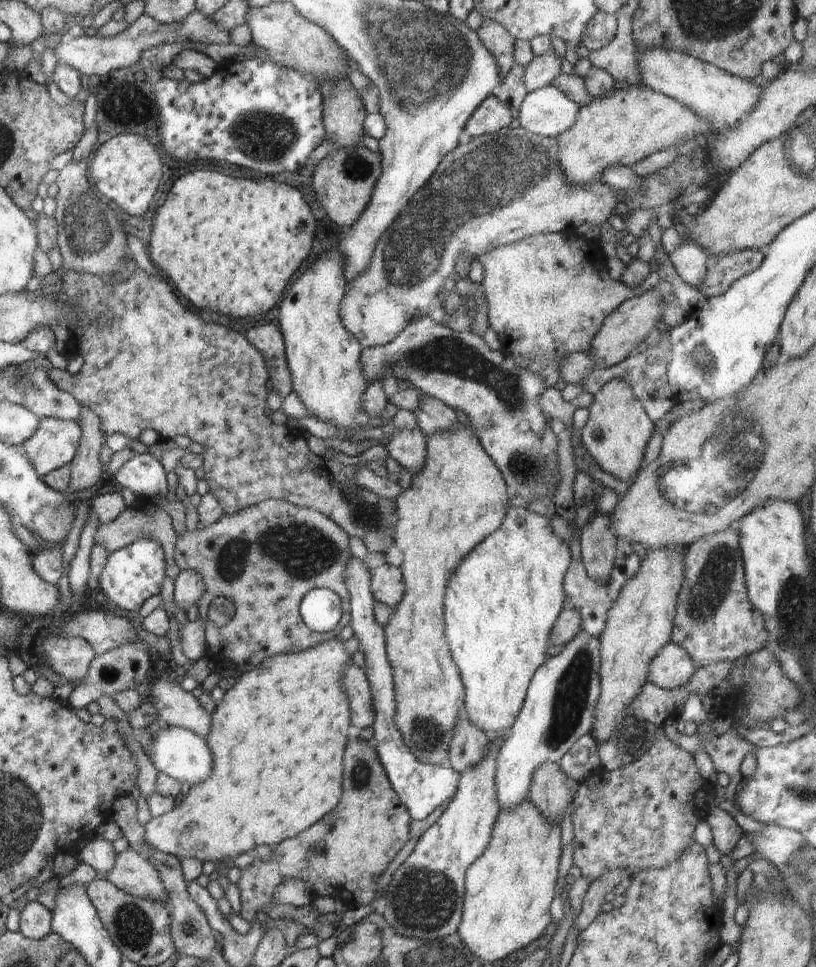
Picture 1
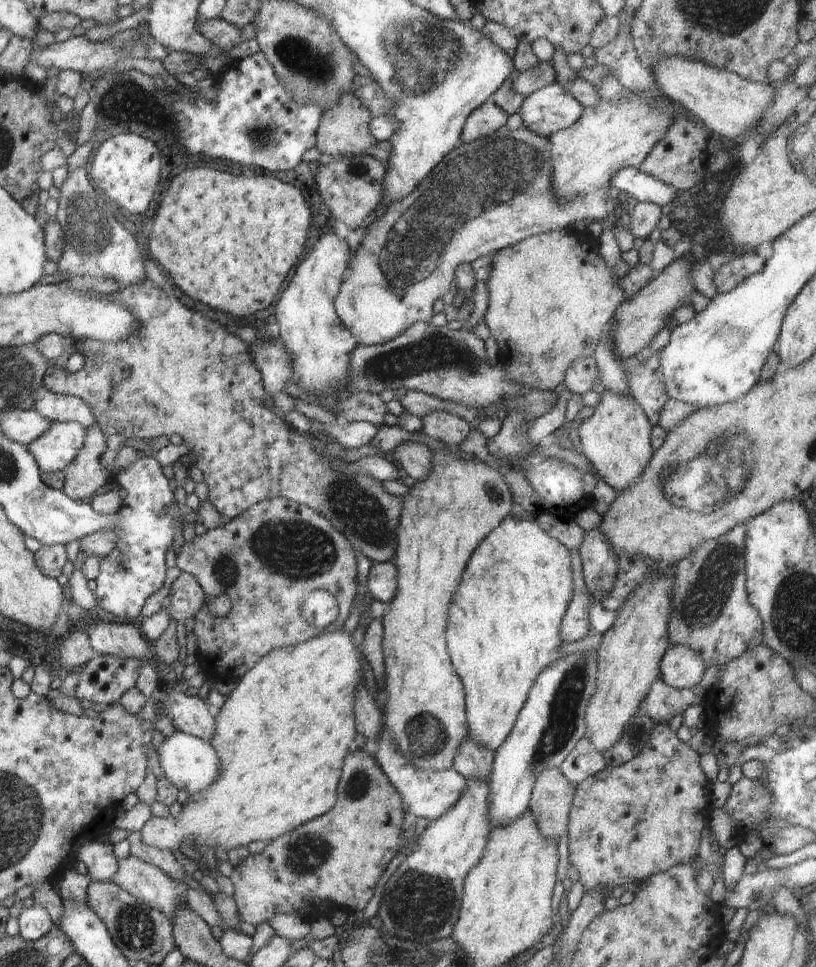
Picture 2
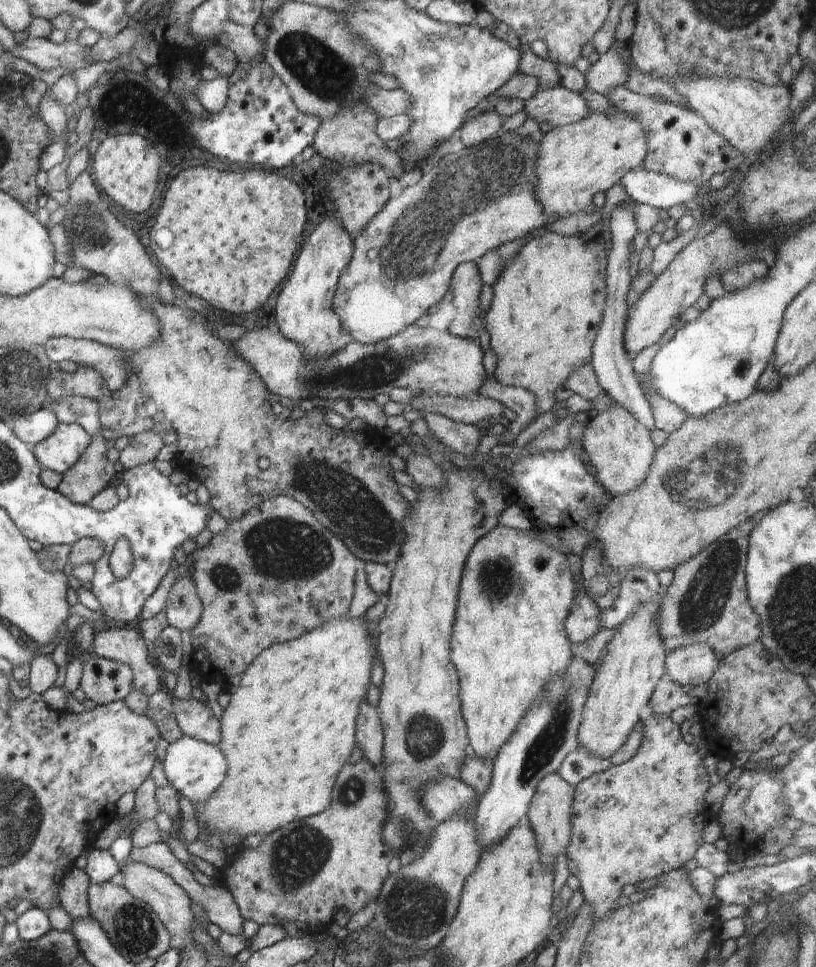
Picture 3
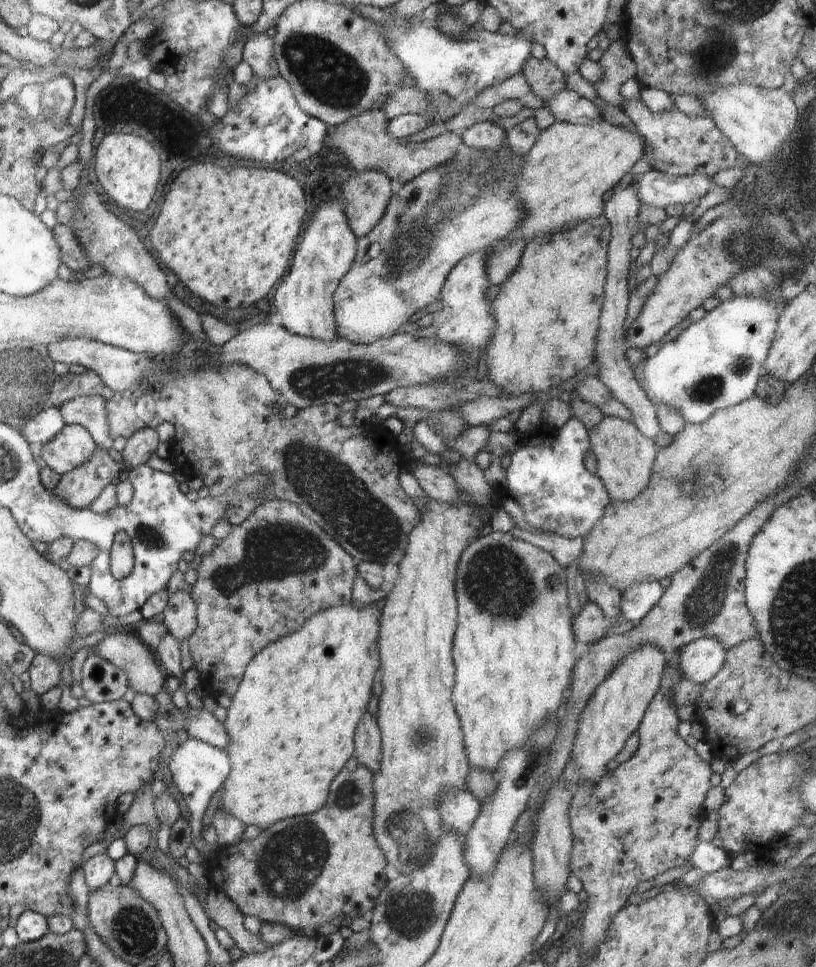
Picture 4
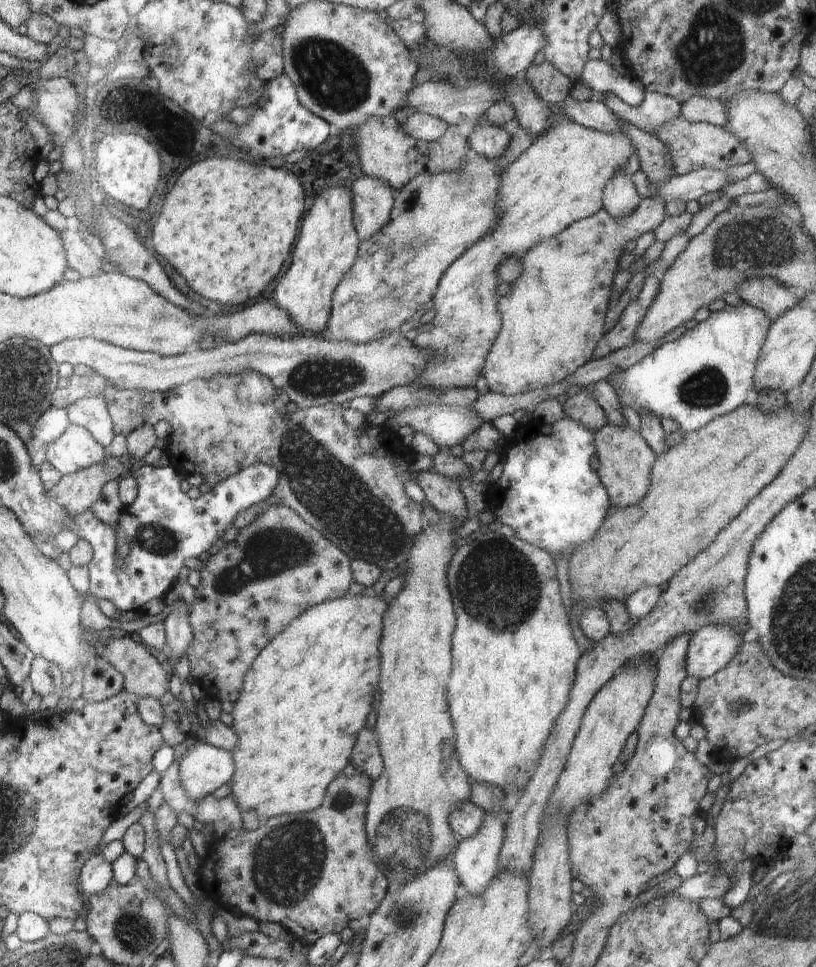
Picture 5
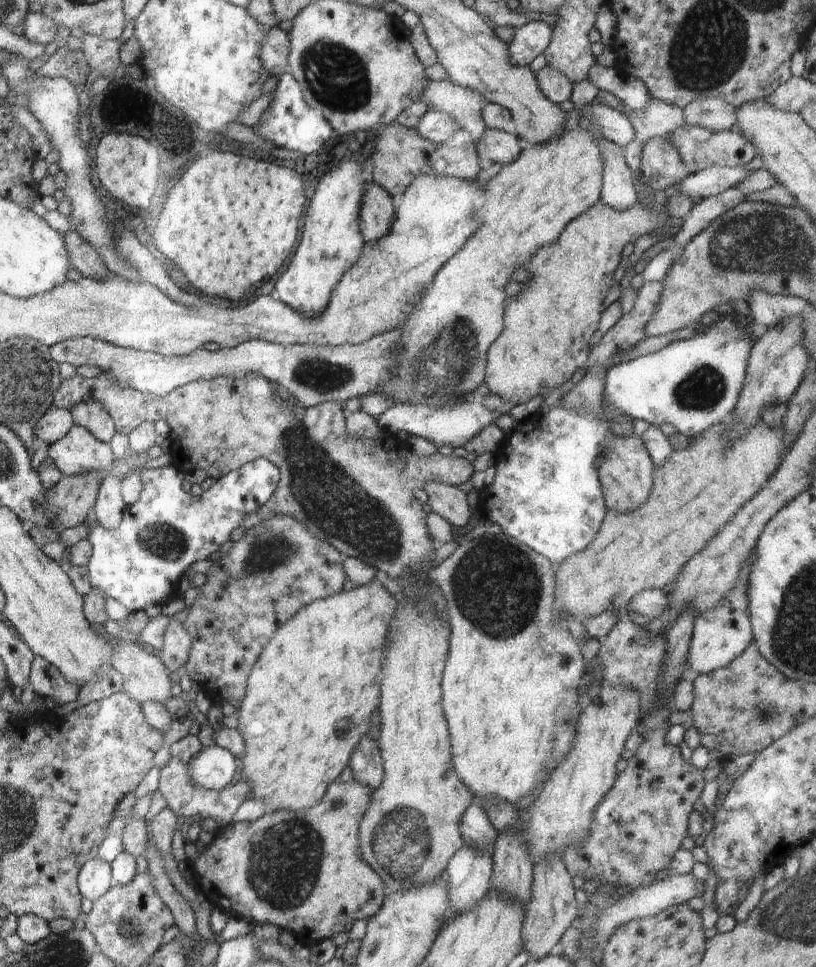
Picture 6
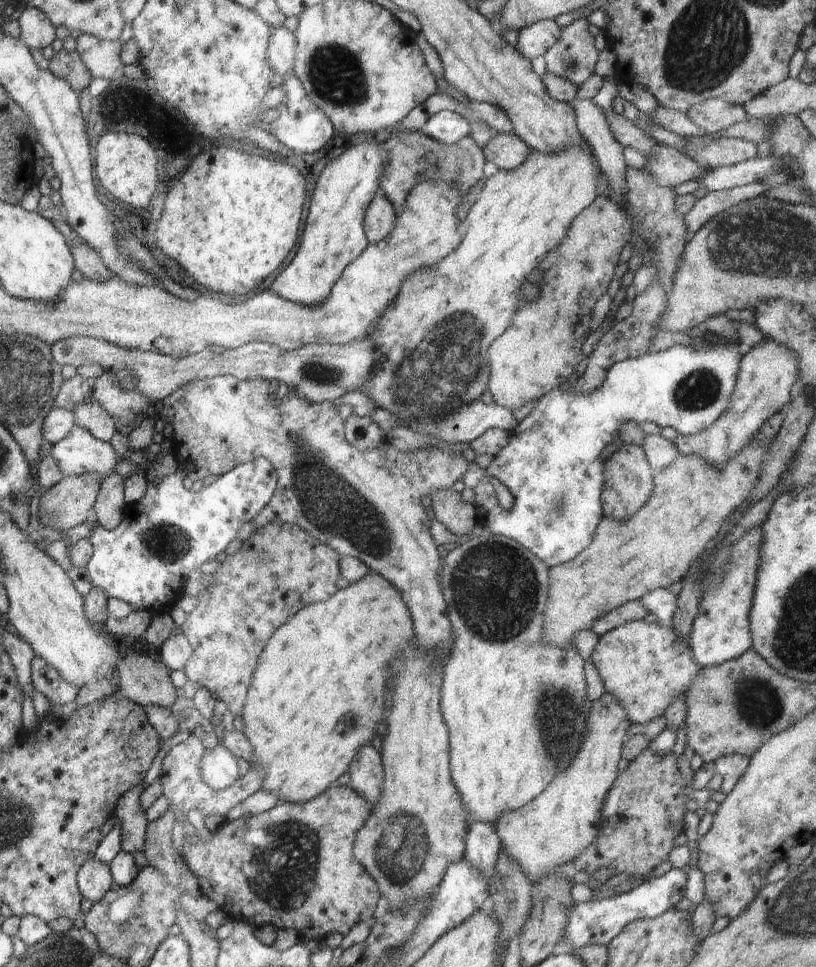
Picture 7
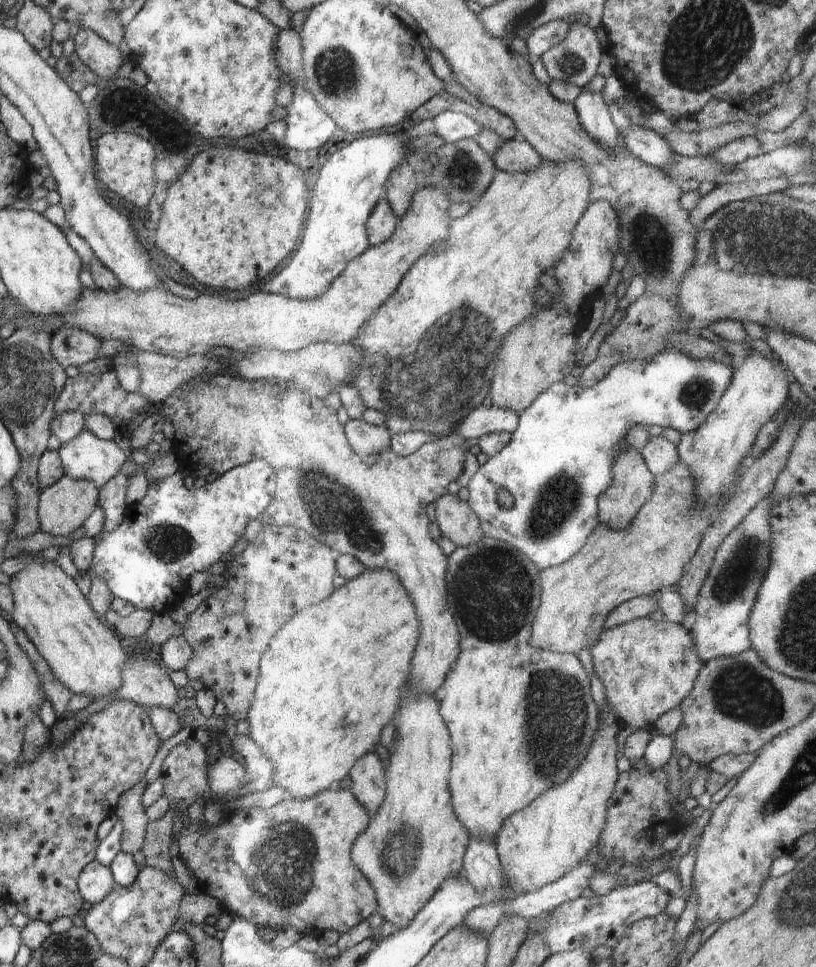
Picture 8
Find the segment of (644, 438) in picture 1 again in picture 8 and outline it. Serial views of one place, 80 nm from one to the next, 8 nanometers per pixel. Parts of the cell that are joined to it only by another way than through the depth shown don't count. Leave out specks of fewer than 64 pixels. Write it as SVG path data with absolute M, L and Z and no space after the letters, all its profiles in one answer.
M635 448L620 451L612 463L611 483L598 499L600 524L610 526L612 530L626 528L642 505L652 496L655 477L646 466L641 451Z

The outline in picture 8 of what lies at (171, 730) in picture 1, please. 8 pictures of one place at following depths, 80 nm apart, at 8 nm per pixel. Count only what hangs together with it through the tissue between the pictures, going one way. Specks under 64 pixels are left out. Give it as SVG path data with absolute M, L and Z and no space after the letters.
M222 755L207 768L207 779L214 794L230 794L241 787L244 768L232 756Z

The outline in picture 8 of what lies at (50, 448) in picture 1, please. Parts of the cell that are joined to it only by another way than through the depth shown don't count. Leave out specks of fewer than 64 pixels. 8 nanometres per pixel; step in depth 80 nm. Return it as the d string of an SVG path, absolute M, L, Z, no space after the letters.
M89 430L62 443L57 451L66 475L92 481L99 489L118 474L122 463L129 459L129 452L120 450L113 440L99 439Z

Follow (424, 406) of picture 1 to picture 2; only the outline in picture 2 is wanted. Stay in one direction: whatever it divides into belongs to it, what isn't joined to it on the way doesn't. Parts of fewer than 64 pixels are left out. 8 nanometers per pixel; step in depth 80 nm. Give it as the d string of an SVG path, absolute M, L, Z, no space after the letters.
M436 409L423 416L421 421L420 432L452 449L457 449L470 432L470 423L446 409Z

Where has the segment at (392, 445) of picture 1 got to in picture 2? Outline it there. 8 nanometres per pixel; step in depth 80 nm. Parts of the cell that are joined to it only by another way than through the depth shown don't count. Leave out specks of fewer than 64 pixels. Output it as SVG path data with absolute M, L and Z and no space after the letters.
M406 441L398 444L389 457L414 480L426 480L433 465L433 451L422 442Z

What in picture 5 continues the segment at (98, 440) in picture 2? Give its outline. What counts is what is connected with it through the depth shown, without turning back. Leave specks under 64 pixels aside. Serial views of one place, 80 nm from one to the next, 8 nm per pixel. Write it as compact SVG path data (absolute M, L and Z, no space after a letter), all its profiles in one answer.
M100 463L69 475L61 475L51 494L64 511L75 517L93 507L103 494L102 486L108 480L110 476L106 476L106 464Z

